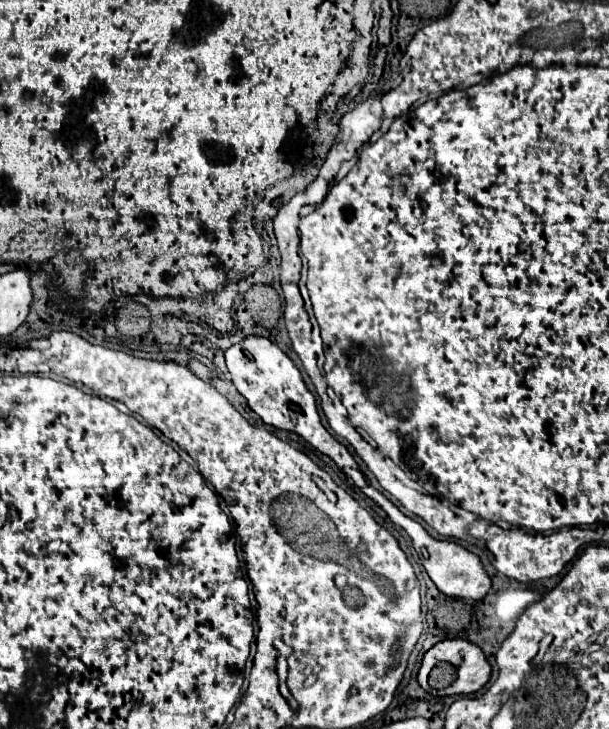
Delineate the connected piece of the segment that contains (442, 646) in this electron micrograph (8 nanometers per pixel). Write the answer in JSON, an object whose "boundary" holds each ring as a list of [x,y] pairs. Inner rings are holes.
{"boundary":[[[445,639],[445,641],[439,641],[437,645],[433,645],[425,655],[423,655],[423,663],[421,663],[421,669],[419,669],[419,675],[417,675],[417,681],[419,685],[429,693],[429,695],[435,695],[435,697],[445,697],[445,695],[471,695],[471,693],[477,693],[491,677],[491,665],[487,663],[483,651],[465,641],[465,639]],[[439,661],[445,661],[445,663],[451,663],[455,669],[457,669],[457,679],[447,687],[447,689],[431,689],[427,685],[427,677],[431,673],[431,669],[439,663]]]}

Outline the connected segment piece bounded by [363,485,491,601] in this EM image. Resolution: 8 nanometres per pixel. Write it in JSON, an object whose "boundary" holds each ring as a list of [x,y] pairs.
{"boundary":[[[374,487],[364,488],[364,493],[387,515],[389,515],[389,519],[395,523],[395,525],[399,525],[399,527],[403,527],[405,531],[407,531],[407,535],[413,539],[413,547],[415,547],[415,551],[419,551],[423,557],[421,557],[421,561],[423,561],[423,567],[425,567],[425,571],[427,571],[427,575],[431,577],[431,581],[437,585],[437,589],[441,591],[441,593],[445,593],[445,595],[449,595],[449,597],[457,597],[457,599],[483,599],[487,593],[489,593],[489,589],[491,589],[491,577],[487,575],[487,571],[485,571],[485,567],[483,567],[483,563],[481,563],[481,559],[475,555],[475,553],[471,553],[471,551],[467,551],[465,547],[461,547],[461,545],[457,545],[457,543],[453,543],[453,541],[443,541],[443,539],[435,539],[435,537],[431,537],[425,529],[423,529],[423,525],[419,525],[417,521],[413,521],[411,517],[407,517],[407,515],[403,515],[383,493],[379,493],[377,489]]]}

